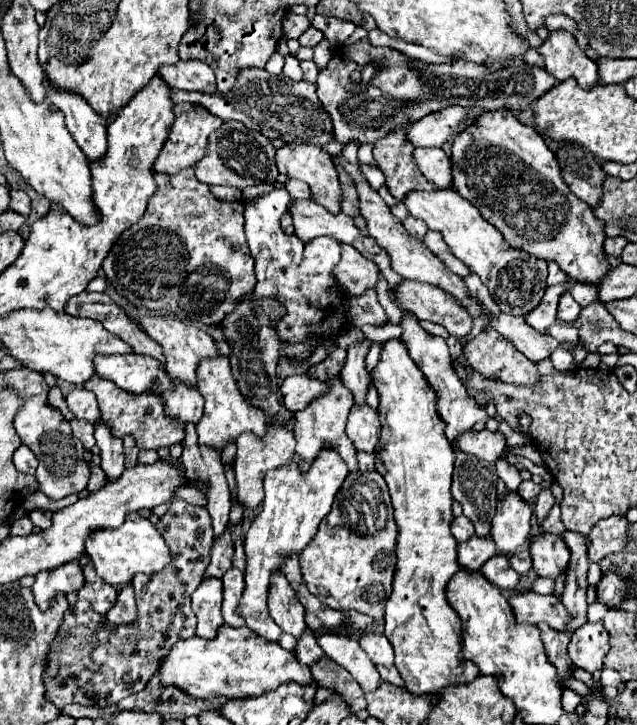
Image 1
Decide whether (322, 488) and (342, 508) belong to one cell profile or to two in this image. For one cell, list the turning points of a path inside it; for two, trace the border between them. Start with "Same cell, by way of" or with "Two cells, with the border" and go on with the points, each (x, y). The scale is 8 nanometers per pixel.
Two cells, with the border (299, 555), (301, 555), (302, 550), (306, 549), (308, 542), (317, 534), (322, 518), (325, 518), (330, 513), (334, 498), (349, 472)

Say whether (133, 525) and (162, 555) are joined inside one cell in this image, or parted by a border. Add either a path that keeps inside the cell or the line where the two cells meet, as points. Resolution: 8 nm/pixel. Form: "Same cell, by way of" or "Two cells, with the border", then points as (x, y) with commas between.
Same cell, by way of (140, 547)

